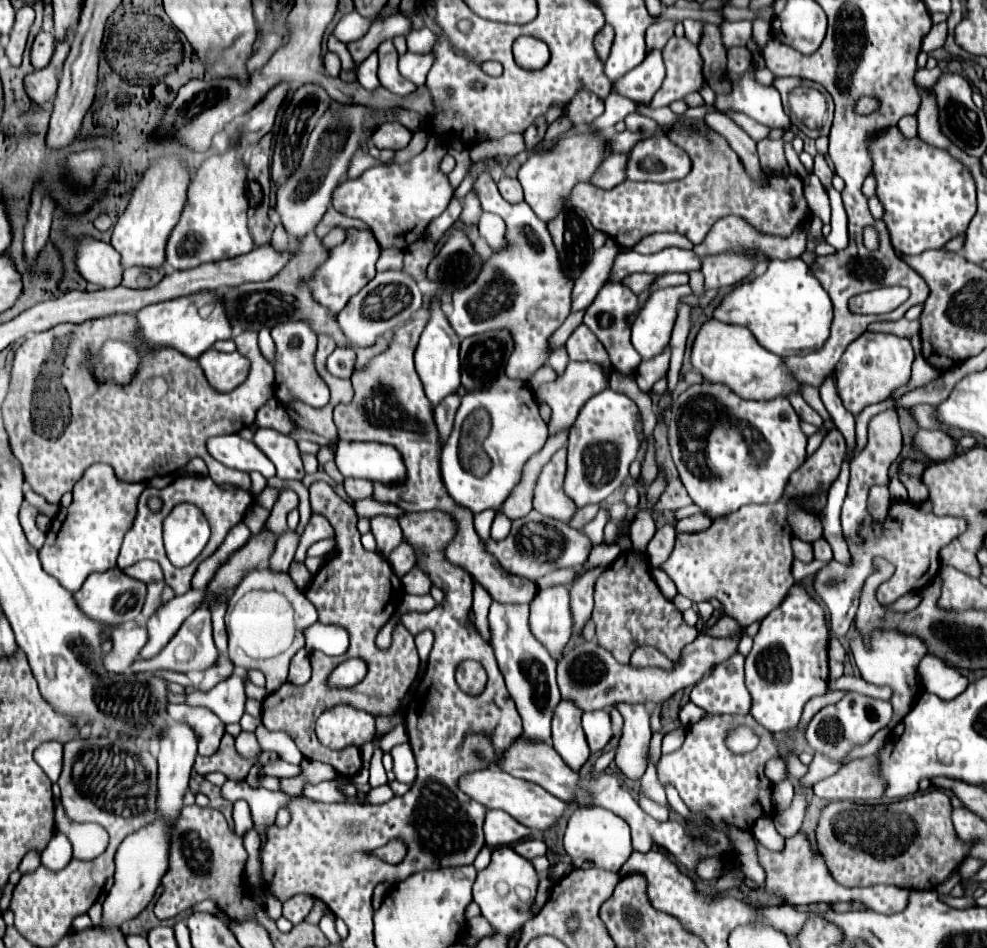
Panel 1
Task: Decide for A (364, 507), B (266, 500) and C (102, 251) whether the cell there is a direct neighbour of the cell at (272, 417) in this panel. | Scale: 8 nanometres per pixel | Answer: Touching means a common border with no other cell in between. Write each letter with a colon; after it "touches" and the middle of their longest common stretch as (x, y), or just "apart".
A: apart
B: apart
C: apart

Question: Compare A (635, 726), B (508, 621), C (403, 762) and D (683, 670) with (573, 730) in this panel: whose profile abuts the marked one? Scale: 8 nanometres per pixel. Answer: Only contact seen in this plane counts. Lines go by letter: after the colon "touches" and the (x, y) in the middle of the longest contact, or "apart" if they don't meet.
A: apart
B: touches (551, 719)
C: apart
D: touches (574, 703)

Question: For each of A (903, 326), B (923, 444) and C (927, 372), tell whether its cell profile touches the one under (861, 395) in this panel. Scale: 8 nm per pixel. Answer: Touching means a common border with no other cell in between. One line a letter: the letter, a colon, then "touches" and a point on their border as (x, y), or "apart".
A: touches (888, 333)
B: apart
C: touches (909, 377)

